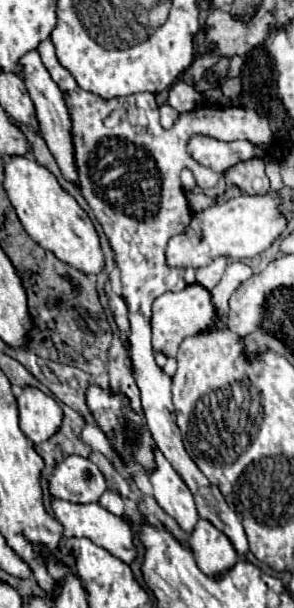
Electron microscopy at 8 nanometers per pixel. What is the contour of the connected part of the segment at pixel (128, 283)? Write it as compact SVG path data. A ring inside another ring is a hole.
M44 40L38 46L38 52L52 80L58 84L66 100L68 114L72 116L72 144L80 192L86 198L88 206L94 210L96 220L102 224L122 274L122 296L128 304L130 320L130 360L134 380L142 392L142 408L150 434L166 460L174 466L174 470L182 476L182 480L194 494L200 518L206 518L218 530L222 530L234 544L236 552L244 556L248 552L248 540L240 518L228 508L220 490L200 472L200 468L196 468L182 444L182 434L176 426L176 414L170 394L172 378L154 360L150 308L152 302L164 292L180 292L186 288L186 268L172 268L166 264L168 240L172 236L184 234L192 220L192 212L180 184L182 168L190 168L194 172L200 188L214 188L222 176L218 172L212 172L212 168L204 168L200 162L188 156L188 140L192 136L212 136L224 142L248 140L258 148L268 150L274 144L268 120L250 108L232 106L222 110L218 106L200 106L194 112L180 114L180 120L170 130L164 130L158 122L158 104L154 100L154 94L140 92L126 98L104 100L86 90L78 92L74 76L56 60L54 44L50 40Z

